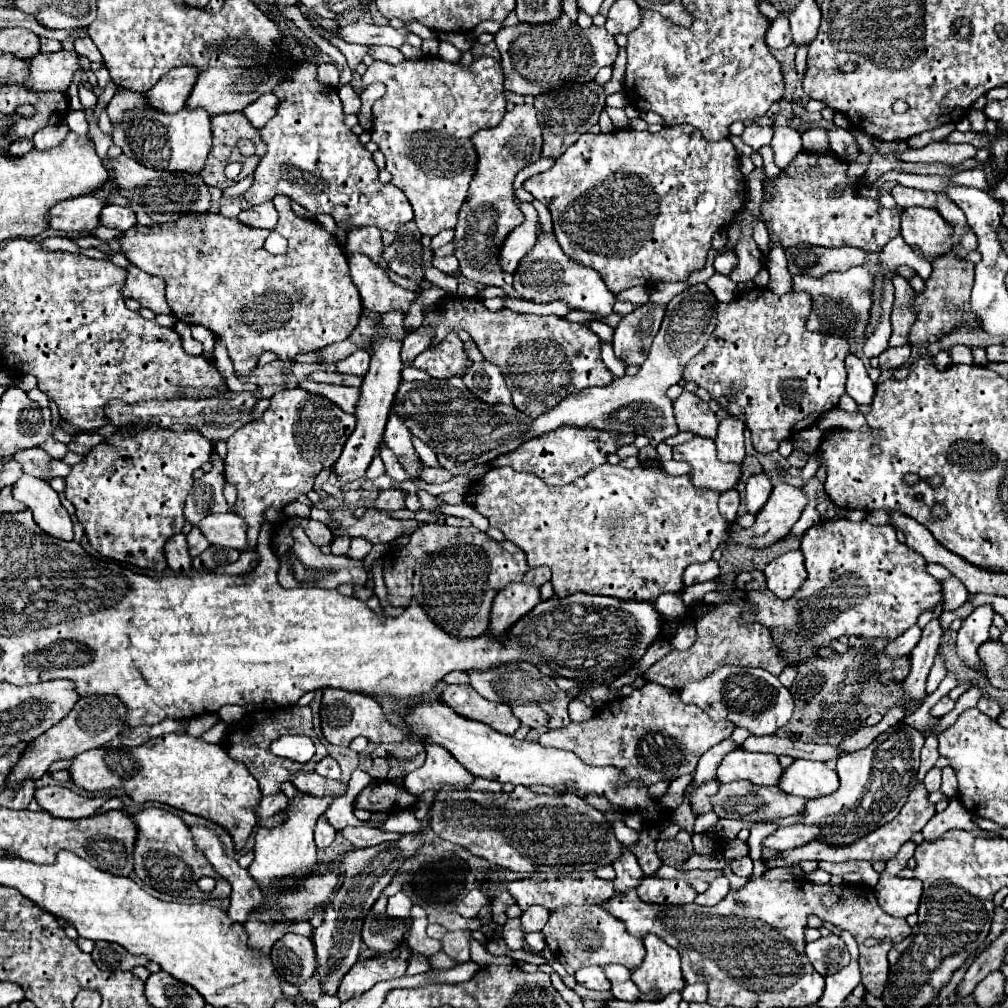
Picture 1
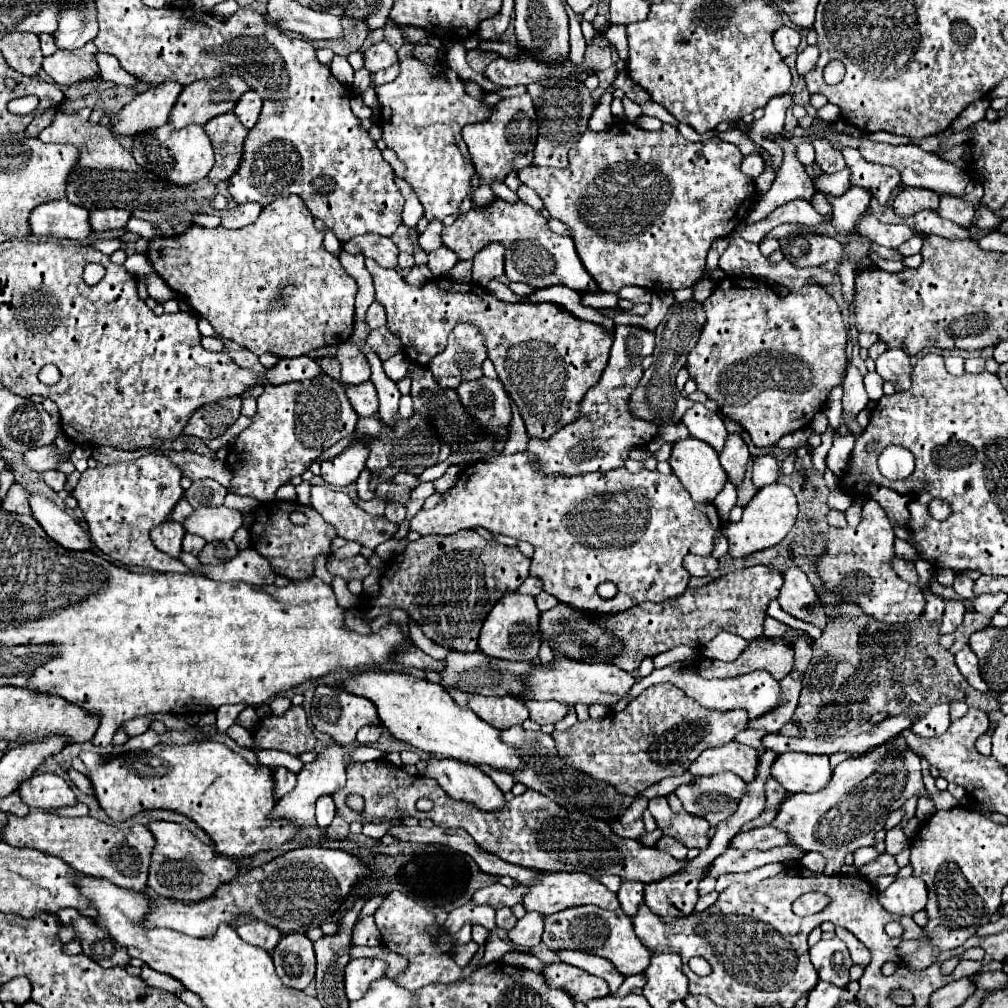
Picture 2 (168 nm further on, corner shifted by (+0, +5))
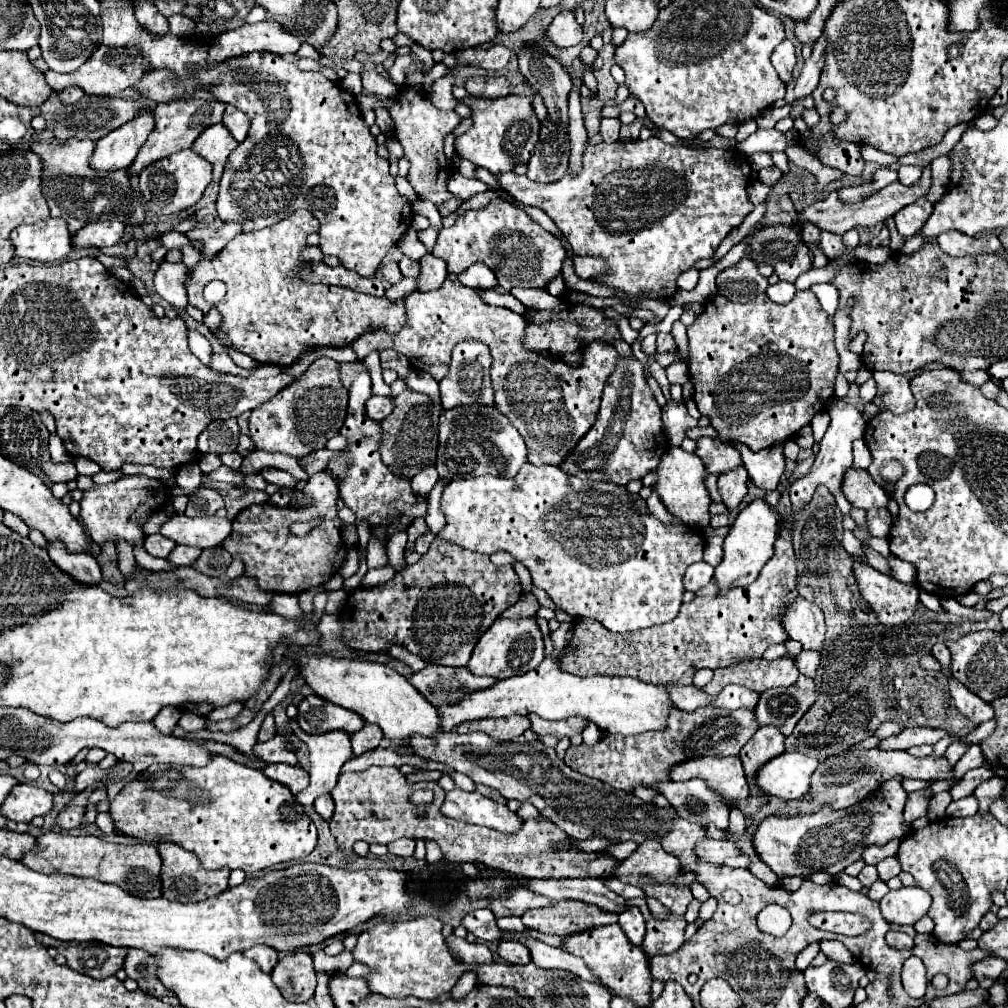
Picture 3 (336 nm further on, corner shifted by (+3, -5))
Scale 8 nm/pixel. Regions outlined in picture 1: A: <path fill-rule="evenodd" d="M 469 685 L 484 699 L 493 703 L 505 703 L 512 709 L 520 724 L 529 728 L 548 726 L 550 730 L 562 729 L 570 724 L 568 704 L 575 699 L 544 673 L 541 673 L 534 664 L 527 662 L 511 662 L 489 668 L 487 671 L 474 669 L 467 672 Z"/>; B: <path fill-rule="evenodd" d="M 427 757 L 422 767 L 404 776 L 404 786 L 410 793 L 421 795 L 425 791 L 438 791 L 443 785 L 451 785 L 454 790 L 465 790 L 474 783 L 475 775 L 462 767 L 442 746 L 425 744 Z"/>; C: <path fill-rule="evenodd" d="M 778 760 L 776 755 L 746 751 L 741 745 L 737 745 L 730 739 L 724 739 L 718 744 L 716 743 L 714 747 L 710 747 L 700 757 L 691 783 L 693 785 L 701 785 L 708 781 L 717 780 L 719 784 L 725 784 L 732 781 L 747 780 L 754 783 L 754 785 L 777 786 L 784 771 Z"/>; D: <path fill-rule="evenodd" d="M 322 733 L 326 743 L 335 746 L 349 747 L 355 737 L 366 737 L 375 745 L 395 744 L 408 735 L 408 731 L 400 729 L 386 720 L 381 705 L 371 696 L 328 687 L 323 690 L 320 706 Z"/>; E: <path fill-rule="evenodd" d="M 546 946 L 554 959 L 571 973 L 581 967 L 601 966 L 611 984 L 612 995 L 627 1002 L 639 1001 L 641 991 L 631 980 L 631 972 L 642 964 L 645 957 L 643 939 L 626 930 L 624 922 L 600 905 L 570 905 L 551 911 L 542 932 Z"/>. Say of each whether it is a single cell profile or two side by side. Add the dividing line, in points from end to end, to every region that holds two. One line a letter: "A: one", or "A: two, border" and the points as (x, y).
A: two, border (510, 707), (522, 704), (537, 704), (549, 718), (547, 725)
B: one
C: two, border (741, 748), (732, 750), (719, 763), (715, 771), (717, 779)
D: one
E: two, border (601, 966), (610, 962), (617, 962), (631, 971)

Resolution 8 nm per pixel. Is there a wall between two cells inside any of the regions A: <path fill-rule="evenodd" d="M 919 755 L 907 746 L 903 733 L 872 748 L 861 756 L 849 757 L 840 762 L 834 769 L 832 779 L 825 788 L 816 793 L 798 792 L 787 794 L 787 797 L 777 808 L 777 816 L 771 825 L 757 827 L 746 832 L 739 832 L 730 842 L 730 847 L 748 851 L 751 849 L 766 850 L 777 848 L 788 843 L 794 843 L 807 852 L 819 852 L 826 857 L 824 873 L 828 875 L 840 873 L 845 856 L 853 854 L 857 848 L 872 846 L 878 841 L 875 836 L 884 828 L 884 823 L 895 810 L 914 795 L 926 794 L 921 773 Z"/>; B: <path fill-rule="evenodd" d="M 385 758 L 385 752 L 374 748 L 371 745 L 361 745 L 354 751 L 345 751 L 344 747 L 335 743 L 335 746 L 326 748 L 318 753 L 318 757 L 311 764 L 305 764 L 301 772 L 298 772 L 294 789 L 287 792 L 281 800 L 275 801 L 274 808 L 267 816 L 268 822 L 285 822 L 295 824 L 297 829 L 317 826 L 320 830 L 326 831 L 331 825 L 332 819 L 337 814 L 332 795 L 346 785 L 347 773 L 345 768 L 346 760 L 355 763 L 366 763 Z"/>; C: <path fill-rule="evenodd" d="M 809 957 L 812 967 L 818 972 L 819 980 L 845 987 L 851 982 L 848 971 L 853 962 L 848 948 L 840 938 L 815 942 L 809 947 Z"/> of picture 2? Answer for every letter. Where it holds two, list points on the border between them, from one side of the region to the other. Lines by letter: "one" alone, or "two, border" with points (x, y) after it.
A: two, border (771, 825), (773, 824), (785, 831), (789, 835), (790, 842)
B: two, border (331, 796), (323, 794), (314, 804), (317, 825)
C: one

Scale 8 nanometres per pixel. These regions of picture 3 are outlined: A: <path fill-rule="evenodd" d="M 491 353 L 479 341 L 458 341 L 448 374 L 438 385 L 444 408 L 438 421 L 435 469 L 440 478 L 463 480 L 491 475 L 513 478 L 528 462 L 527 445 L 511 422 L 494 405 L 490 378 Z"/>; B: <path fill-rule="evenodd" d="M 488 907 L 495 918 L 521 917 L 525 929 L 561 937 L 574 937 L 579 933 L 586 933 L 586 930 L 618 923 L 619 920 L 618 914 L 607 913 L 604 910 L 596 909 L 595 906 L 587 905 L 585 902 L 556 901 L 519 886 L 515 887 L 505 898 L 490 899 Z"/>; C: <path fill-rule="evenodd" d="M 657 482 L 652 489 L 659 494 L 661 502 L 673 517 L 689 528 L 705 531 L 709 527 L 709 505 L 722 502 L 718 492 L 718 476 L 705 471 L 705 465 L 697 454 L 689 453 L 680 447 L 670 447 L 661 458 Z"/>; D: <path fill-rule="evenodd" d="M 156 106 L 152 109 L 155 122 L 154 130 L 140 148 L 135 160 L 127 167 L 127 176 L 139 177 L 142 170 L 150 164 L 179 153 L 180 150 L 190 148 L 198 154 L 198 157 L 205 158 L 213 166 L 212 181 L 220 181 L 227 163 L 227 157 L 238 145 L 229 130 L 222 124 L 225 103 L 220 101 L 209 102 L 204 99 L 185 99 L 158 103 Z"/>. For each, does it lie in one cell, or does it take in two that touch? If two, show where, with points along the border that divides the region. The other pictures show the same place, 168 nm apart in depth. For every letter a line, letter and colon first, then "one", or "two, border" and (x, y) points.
A: two, border (493, 405), (461, 405), (444, 410)
B: two, border (556, 901), (553, 906), (548, 908), (529, 909), (521, 917)
C: two, border (707, 473), (703, 480), (706, 492), (712, 501)
D: two, border (221, 123), (209, 125), (194, 140), (190, 148)

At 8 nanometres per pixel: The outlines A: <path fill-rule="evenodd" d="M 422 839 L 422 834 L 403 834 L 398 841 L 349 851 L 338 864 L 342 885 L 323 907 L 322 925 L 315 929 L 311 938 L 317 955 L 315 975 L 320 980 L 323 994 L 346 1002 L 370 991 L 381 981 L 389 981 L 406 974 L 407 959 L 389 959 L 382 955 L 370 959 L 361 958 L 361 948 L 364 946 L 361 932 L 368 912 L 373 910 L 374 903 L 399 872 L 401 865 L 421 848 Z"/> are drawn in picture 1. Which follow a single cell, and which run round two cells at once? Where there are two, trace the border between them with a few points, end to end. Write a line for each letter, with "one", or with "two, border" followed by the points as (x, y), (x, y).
A: two, border (360, 957), (341, 978), (337, 989), (337, 996)

